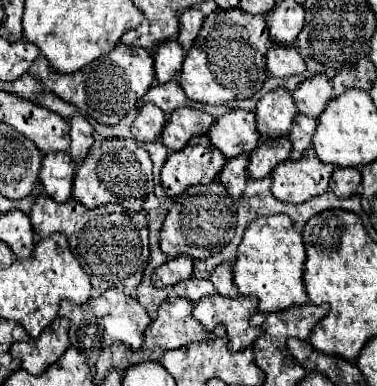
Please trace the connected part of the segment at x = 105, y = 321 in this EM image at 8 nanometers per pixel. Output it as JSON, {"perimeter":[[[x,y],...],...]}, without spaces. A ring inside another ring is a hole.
{"perimeter":[[[107,290],[99,298],[89,300],[81,310],[75,314],[71,328],[69,328],[69,340],[75,350],[85,354],[89,364],[93,364],[103,348],[109,348],[113,342],[125,344],[129,350],[139,350],[143,346],[143,332],[151,324],[151,318],[147,310],[131,296],[123,294],[121,290]]]}

